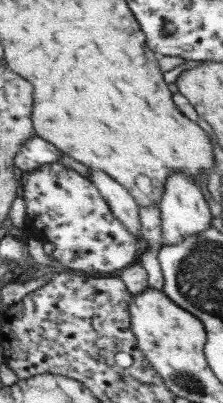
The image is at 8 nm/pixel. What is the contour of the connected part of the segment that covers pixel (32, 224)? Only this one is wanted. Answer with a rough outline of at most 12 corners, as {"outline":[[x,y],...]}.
{"outline":[[59,161],[18,172],[24,230],[58,266],[117,273],[135,236]]}

